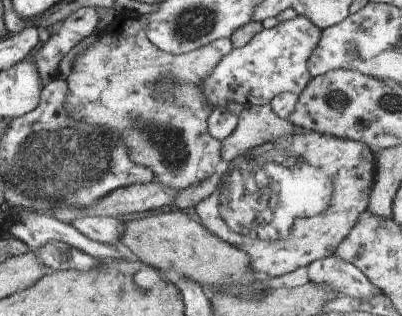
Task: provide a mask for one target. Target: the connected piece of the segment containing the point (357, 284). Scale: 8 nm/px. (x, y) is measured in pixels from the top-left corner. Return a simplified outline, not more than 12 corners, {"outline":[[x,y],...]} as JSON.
{"outline":[[334,254],[312,262],[309,280],[339,297],[381,296],[356,266]]}

